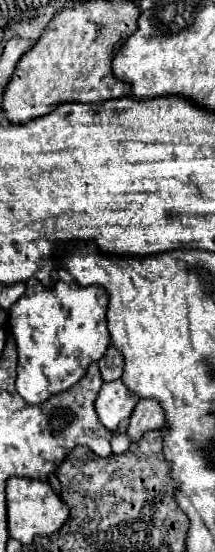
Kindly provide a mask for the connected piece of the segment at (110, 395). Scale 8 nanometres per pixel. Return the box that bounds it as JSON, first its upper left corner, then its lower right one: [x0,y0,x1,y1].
[95,379,139,431]

